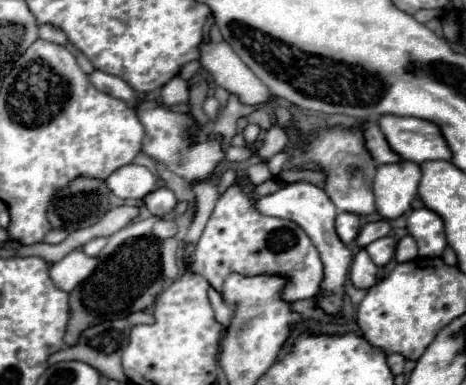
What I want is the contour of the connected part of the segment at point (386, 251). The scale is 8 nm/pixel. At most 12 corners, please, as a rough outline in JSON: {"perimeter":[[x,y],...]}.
{"perimeter":[[379,238],[365,250],[377,266],[393,258],[395,238]]}

